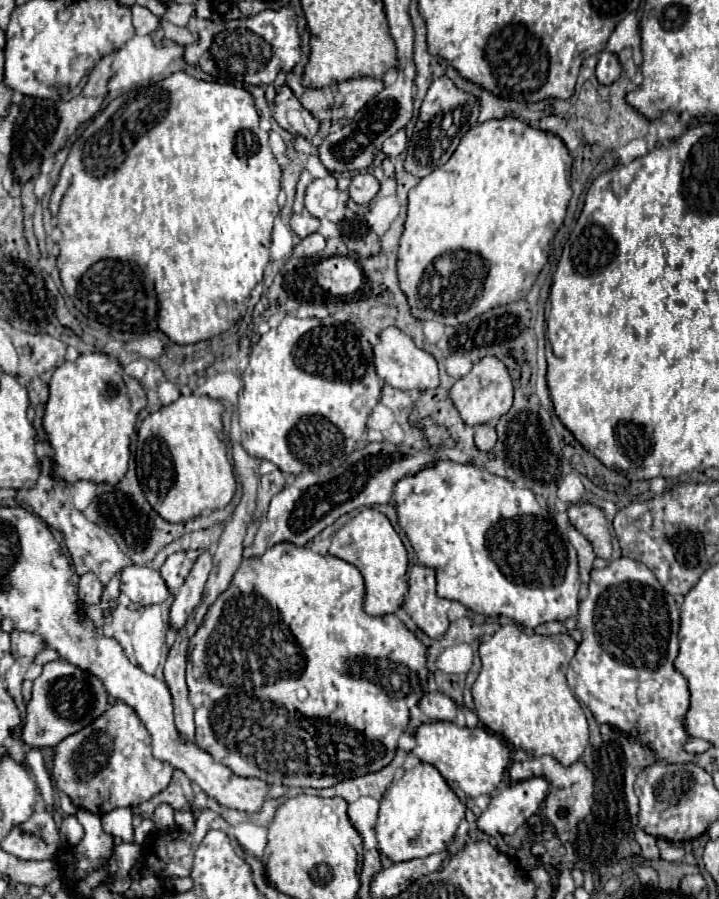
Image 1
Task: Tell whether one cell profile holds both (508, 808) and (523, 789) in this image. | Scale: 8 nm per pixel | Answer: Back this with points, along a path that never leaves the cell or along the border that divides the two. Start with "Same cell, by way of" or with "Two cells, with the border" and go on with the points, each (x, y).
Same cell, by way of (511, 796)

